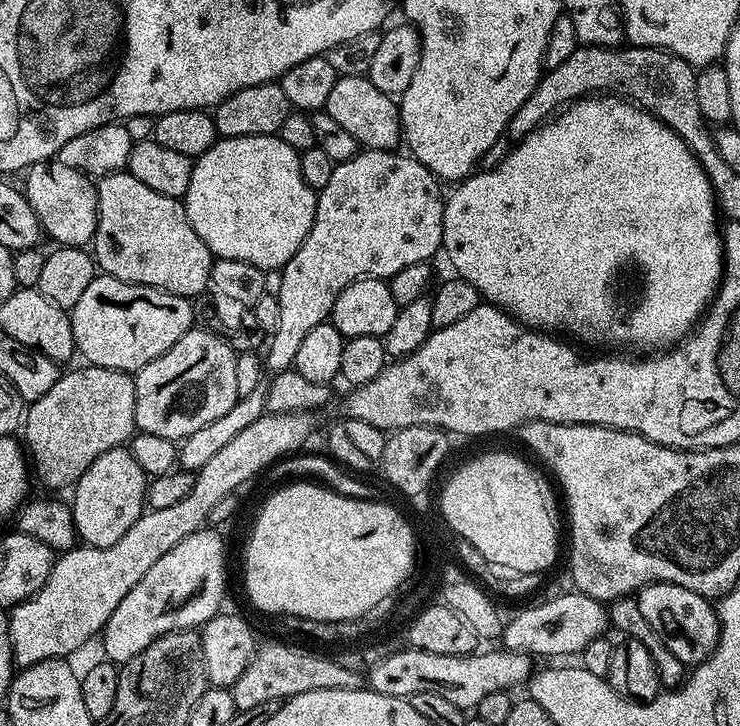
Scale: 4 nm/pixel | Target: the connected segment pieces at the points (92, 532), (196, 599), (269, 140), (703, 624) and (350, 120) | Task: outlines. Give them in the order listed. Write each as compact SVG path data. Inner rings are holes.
M127 447L110 449L95 458L70 492L77 537L90 548L114 546L114 542L134 526L136 519L144 515L149 479Z
M212 526L200 528L194 534L182 538L174 550L166 550L146 574L142 574L142 582L118 602L118 610L110 614L106 622L102 639L105 654L109 661L117 666L123 666L134 658L134 654L142 654L150 642L162 638L162 634L170 634L174 630L199 629L207 620L214 618L221 611L220 603L224 600L224 540L219 536L217 529Z
M279 135L226 136L217 139L216 144L206 150L206 154L195 157L190 186L182 203L190 218L190 226L194 226L194 234L206 242L213 257L234 258L265 270L280 270L286 262L290 262L290 258L294 258L298 246L302 246L302 242L306 242L306 234L310 234L317 195L317 189L309 186L306 178L302 178L300 153L286 146Z
M670 582L647 584L635 593L638 610L642 610L642 618L650 622L654 634L666 642L666 650L678 658L685 666L702 663L716 649L720 637L720 617L713 601L705 596L694 594L694 590L686 590L686 586L674 586Z
M342 76L336 79L334 82L334 90L330 90L330 98L326 98L326 106L323 111L330 114L330 118L334 118L334 122L338 122L338 126L342 126L342 130L347 130L350 134L350 138L356 140L357 145L361 149L373 148L380 151L393 151L399 149L402 144L402 133L400 130L400 109L397 101L391 96L387 96L382 90L378 90L378 86L374 86L374 82L370 82L367 76Z

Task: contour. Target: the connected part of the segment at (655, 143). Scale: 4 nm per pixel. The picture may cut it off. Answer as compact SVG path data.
M593 94L573 99L569 104L572 105L568 109L565 107L557 111L525 140L519 141L516 149L512 153L509 151L499 166L477 171L459 181L452 193L447 193L444 201L443 255L448 255L456 271L453 273L459 279L470 282L481 298L529 328L573 336L568 338L581 340L584 344L633 344L636 348L648 348L644 350L667 350L700 323L724 275L724 242L718 224L716 228L718 205L712 183L684 139L633 101L616 94Z

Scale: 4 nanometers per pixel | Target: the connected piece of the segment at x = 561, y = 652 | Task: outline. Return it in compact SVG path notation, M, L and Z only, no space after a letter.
M569 590L561 596L552 596L525 612L520 612L504 625L503 647L509 652L522 652L529 658L536 656L572 656L583 652L594 638L609 631L608 609L603 603L584 592Z

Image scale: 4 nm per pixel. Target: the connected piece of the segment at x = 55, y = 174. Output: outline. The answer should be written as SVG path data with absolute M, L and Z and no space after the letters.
M53 158L33 164L27 169L24 178L24 184L22 183L24 197L30 202L34 214L38 214L38 222L47 239L49 236L50 239L56 240L52 242L66 248L84 248L95 241L98 226L98 198L96 185L89 177L82 175L78 170L70 170L70 166L62 166L62 162Z

